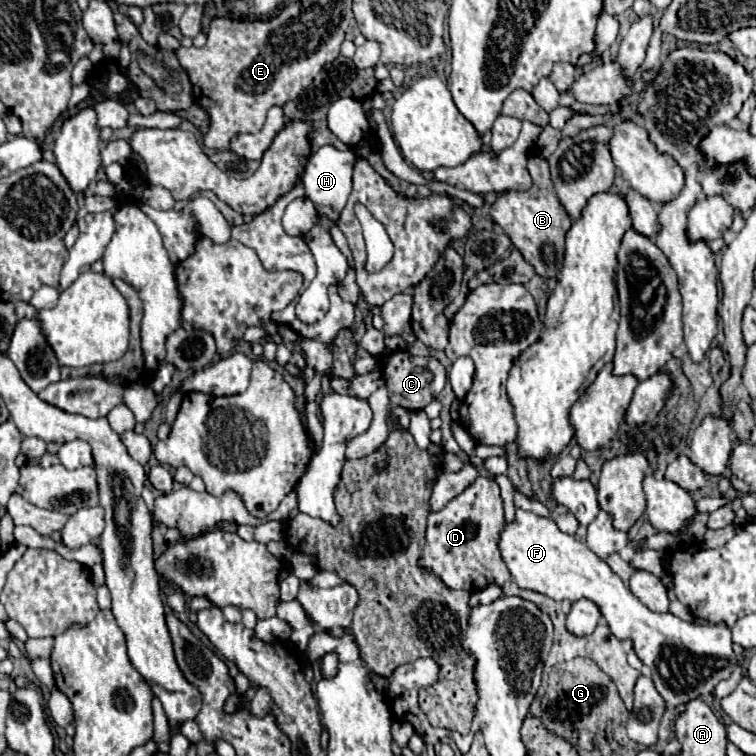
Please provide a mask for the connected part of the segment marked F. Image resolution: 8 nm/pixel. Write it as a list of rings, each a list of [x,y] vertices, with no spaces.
[[[516,510],[516,520],[512,524],[506,524],[506,528],[500,534],[500,550],[502,550],[502,558],[508,564],[508,570],[514,578],[514,582],[520,588],[546,594],[548,598],[552,598],[556,602],[562,602],[564,598],[570,602],[576,602],[582,598],[592,600],[598,606],[600,614],[606,618],[610,632],[618,640],[632,640],[636,656],[650,668],[652,682],[666,702],[666,712],[664,712],[662,722],[660,722],[660,738],[662,740],[666,740],[670,736],[670,728],[674,724],[676,710],[682,704],[690,702],[692,698],[710,694],[714,690],[714,686],[718,682],[730,678],[732,670],[736,668],[738,656],[732,650],[732,636],[730,636],[728,626],[724,626],[724,624],[698,624],[696,620],[686,622],[686,620],[682,620],[670,612],[652,612],[632,594],[628,584],[616,572],[612,572],[612,568],[586,546],[586,542],[578,540],[572,534],[562,532],[552,518],[542,518],[542,516],[536,516],[532,512]]]

